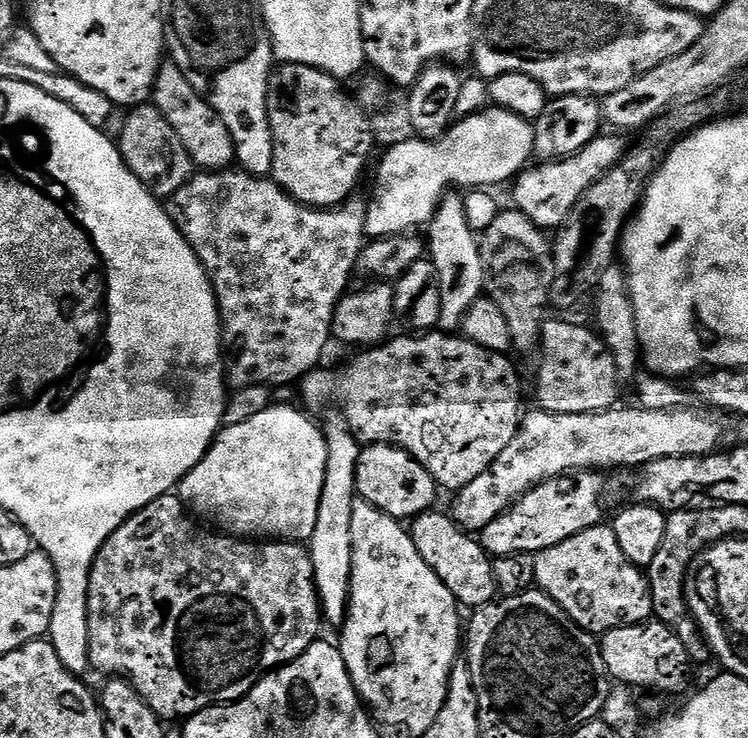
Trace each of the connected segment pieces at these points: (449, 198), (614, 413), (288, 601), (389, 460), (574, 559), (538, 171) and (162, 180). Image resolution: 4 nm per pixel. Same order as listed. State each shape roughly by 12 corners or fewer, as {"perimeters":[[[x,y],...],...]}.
{"perimeters":[[[445,195],[426,252],[442,294],[438,328],[463,329],[486,292],[464,196]],[[692,408],[525,411],[450,515],[479,534],[531,488],[577,470],[710,456]],[[179,495],[92,563],[88,658],[164,722],[321,635],[303,543]],[[361,447],[359,499],[401,522],[437,507],[436,479],[409,452]],[[607,523],[535,553],[535,587],[587,632],[653,615]],[[601,134],[562,160],[525,167],[515,209],[559,229],[588,188],[620,161]],[[151,102],[123,117],[118,147],[157,198],[194,175],[186,146]]]}

